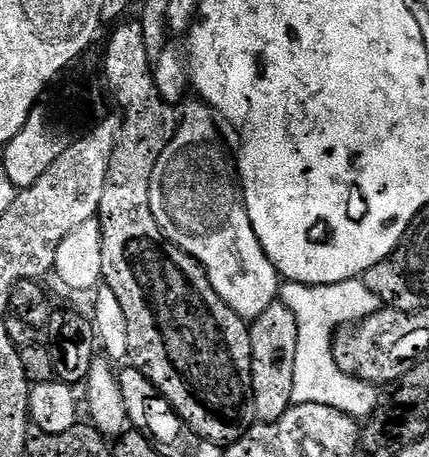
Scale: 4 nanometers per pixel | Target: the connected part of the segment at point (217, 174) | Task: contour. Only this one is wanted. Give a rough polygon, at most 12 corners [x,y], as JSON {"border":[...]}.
{"border":[[209,104],[188,105],[150,209],[253,322],[280,277]]}

